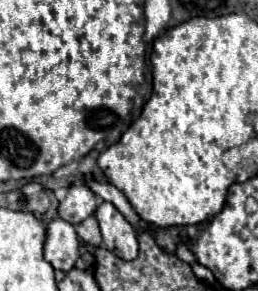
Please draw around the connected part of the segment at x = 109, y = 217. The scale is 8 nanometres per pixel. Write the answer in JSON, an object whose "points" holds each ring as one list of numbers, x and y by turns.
{"points":[[103,202,97,208,95,218,99,222,105,248,109,248,115,256,121,256,123,260,135,260,137,258,137,232,125,220,125,216,111,202]]}

